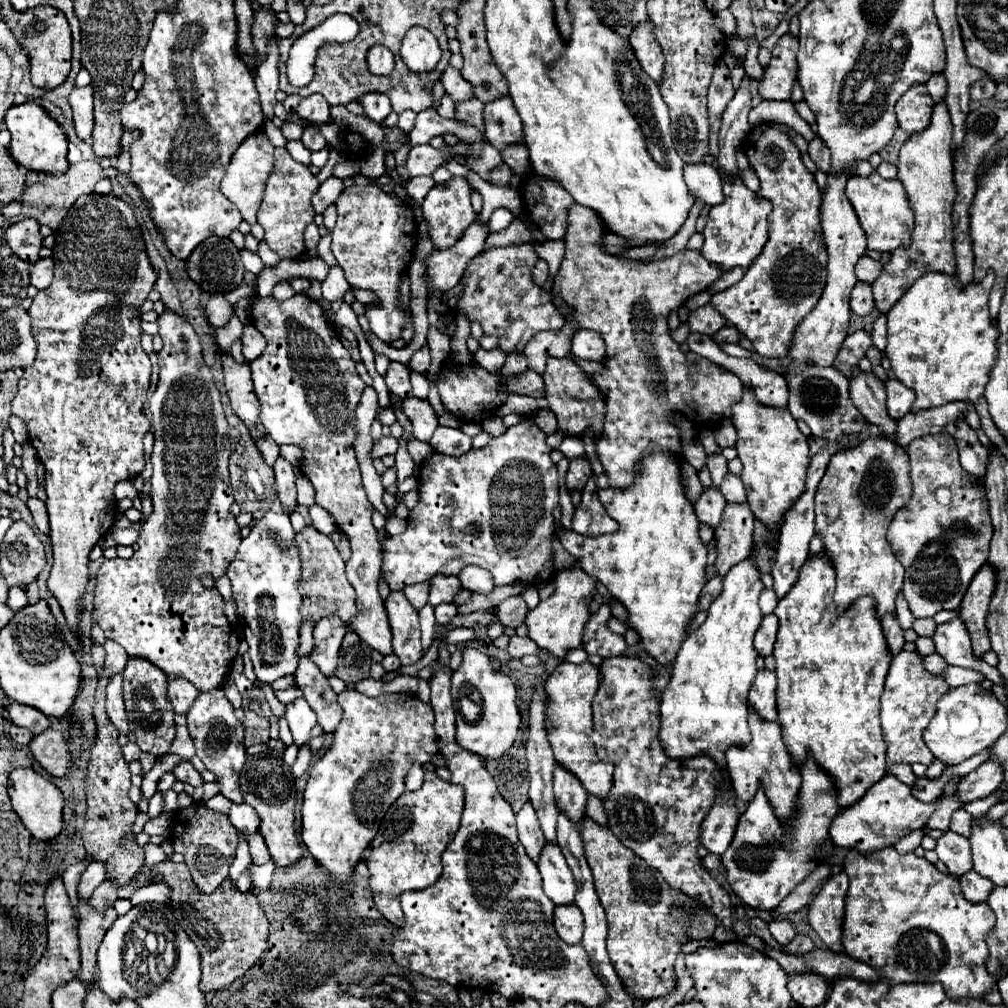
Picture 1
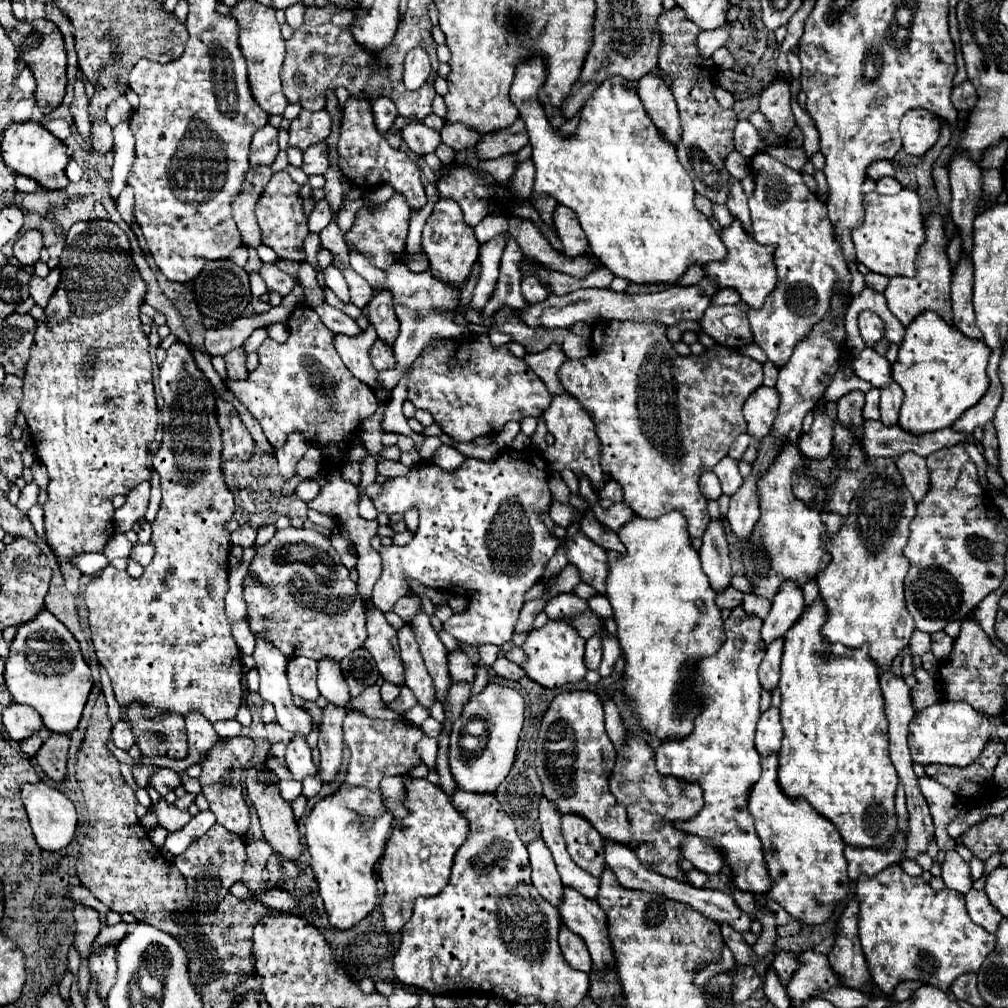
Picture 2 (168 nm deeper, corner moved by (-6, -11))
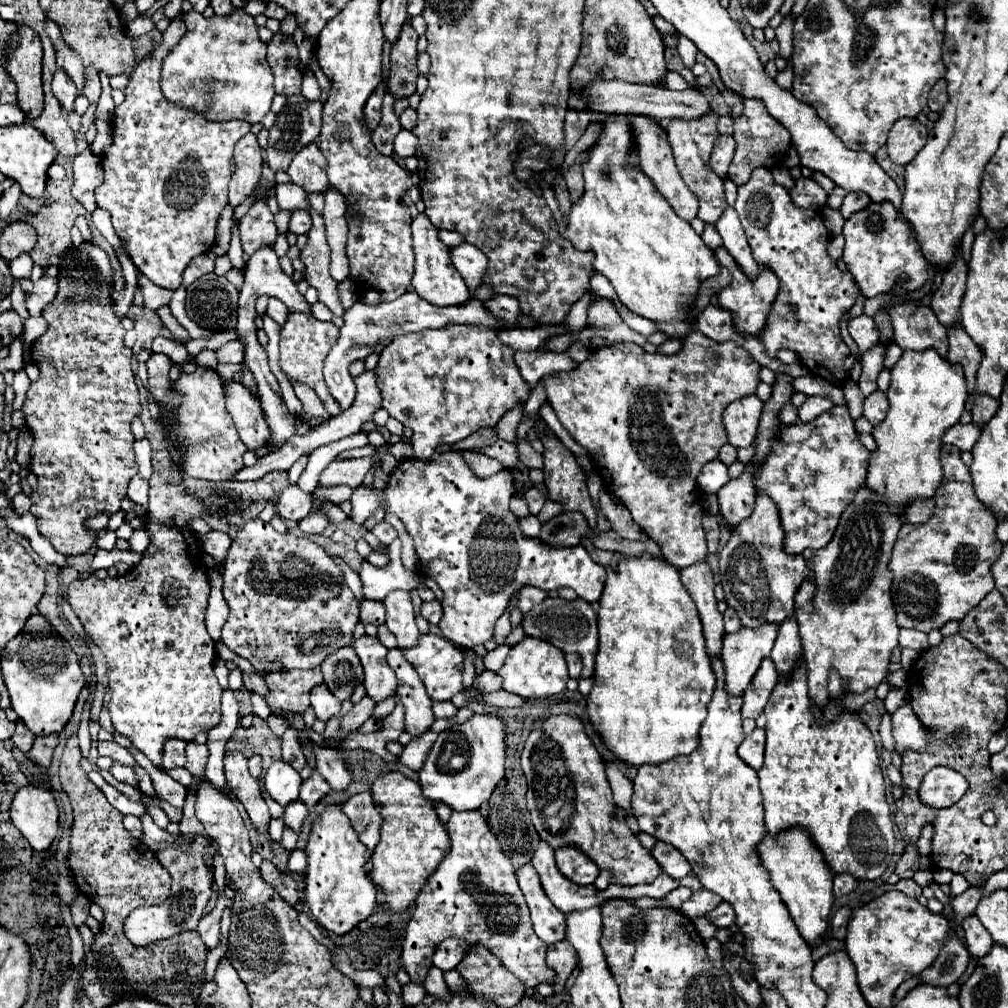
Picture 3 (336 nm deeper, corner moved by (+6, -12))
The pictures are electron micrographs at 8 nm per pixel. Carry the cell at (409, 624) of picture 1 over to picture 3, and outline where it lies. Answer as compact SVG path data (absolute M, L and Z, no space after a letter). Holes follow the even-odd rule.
M398 647L390 649L386 659L398 677L396 695L404 703L404 709L406 709L406 731L412 733L412 737L418 737L434 721L432 699L428 697L424 683L420 681L416 669L406 661L406 657L402 655Z

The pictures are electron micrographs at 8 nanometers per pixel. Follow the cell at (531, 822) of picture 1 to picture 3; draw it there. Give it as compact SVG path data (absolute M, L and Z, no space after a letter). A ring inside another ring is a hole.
M532 861L524 863L518 869L518 883L520 883L520 889L530 907L530 917L532 917L536 935L548 945L562 941L564 929L566 929L564 913L552 905L552 901L540 887L540 877L536 875Z

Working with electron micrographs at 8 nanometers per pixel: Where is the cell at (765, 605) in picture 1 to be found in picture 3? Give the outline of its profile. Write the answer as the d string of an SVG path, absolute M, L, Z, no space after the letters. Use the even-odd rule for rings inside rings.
M728 607L724 611L724 627L726 627L726 633L738 631L742 627L742 623L740 623L740 619L738 619L738 615L736 615L736 611L732 607Z

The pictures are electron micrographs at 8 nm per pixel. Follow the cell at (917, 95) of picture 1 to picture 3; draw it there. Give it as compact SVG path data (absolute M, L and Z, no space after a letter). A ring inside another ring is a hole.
M898 119L888 133L888 157L894 163L908 165L928 139L928 129L918 119Z

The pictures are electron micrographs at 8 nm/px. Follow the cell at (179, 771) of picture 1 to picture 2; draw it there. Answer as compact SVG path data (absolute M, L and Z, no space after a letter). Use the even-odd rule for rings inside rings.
M160 768L160 770L156 770L156 772L150 776L148 784L150 784L160 796L166 796L168 792L172 792L174 788L180 786L180 780L178 780L178 774L176 774L174 770Z

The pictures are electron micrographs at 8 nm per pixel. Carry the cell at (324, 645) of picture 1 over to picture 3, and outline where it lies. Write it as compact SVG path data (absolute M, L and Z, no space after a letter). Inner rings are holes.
M324 683L316 685L310 691L310 701L312 701L312 707L316 711L316 717L322 719L322 721L326 721L332 715L340 713L340 701L330 693L330 689L326 689Z

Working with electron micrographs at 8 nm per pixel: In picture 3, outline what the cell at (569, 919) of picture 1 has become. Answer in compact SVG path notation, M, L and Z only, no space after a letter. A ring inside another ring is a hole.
M558 941L556 945L548 947L548 957L546 957L548 967L552 967L558 973L558 983L554 985L554 991L560 993L568 975L574 971L578 957L576 951L572 949L572 945L568 945L568 941Z

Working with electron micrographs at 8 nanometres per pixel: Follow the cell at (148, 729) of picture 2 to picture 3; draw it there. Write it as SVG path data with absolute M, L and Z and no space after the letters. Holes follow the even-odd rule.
M168 739L162 749L162 767L172 769L172 767L184 767L186 757L184 757L184 745L186 741L182 739Z

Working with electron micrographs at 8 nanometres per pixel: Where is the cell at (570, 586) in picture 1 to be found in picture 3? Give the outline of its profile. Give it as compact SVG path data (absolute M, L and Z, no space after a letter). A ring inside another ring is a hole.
M524 637L518 645L510 647L510 653L498 671L498 675L504 679L504 691L516 693L526 699L540 699L540 697L550 697L566 689L568 683L568 665L564 659L564 651L554 647L548 641L536 639L536 637Z

